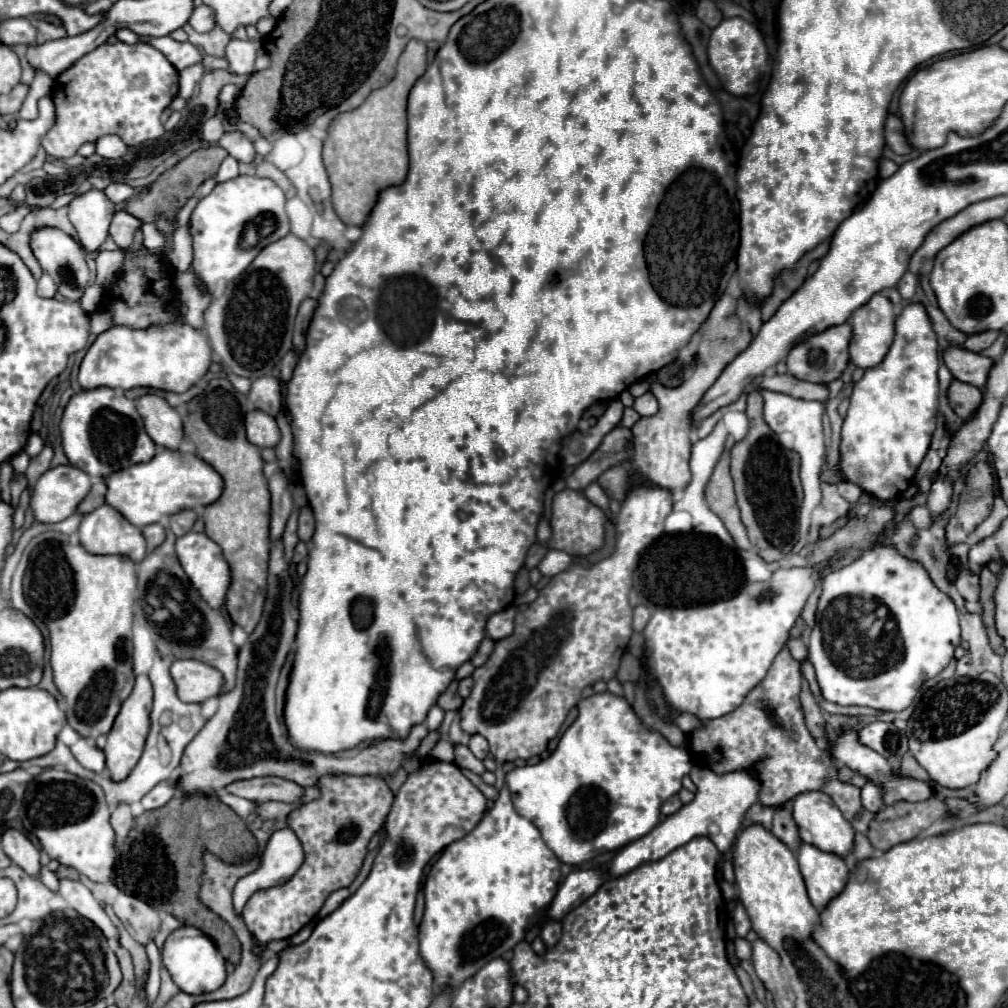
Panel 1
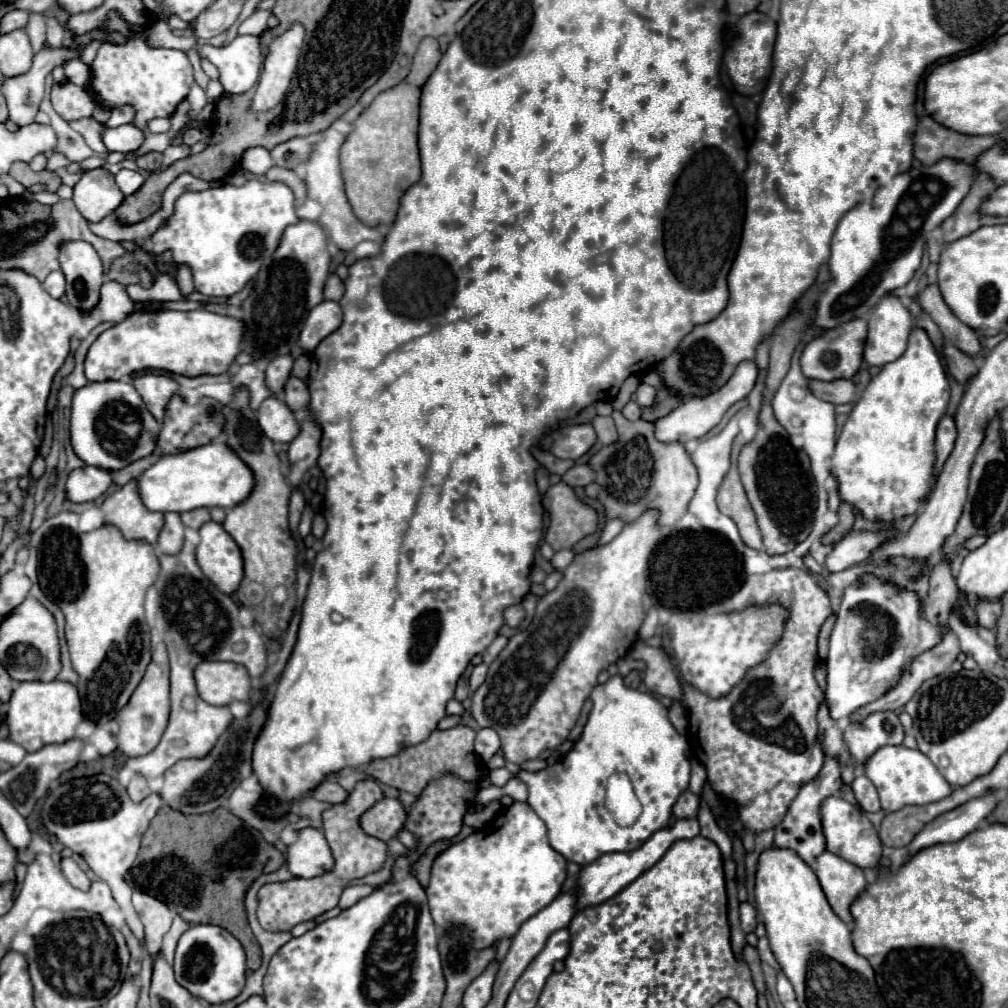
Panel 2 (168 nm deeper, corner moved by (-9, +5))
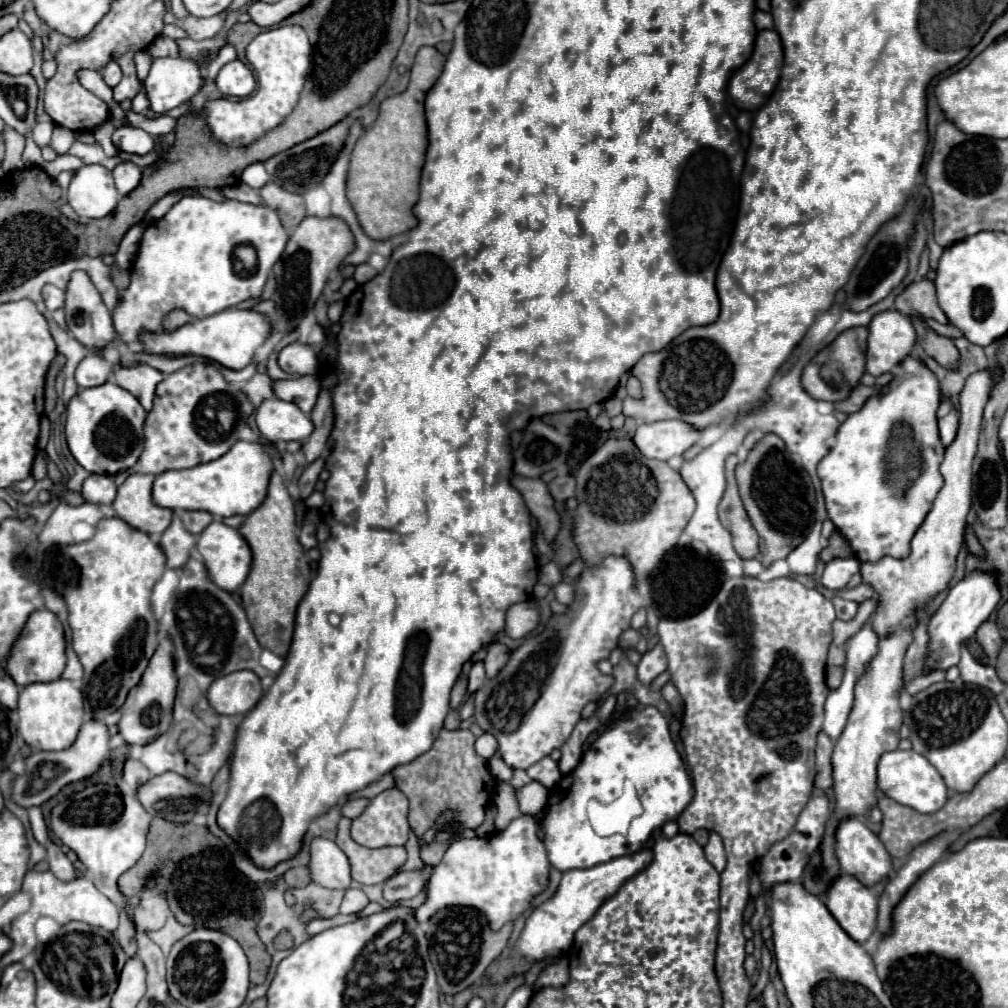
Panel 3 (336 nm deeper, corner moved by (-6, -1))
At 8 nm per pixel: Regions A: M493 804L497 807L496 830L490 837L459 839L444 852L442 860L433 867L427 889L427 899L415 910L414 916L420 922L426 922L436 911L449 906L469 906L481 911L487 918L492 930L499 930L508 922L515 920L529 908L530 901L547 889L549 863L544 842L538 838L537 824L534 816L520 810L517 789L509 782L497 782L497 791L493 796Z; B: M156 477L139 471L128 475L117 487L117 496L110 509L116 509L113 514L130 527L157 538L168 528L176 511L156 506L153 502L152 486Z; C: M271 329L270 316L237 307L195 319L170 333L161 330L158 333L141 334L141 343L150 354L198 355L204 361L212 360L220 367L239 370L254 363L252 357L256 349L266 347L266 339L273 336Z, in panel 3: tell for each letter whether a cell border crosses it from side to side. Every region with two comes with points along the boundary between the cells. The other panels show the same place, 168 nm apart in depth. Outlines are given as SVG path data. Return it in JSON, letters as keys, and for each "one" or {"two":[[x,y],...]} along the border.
{"A":{"two":[[523,813],[503,830],[495,832]]},"B":"one","C":"one"}

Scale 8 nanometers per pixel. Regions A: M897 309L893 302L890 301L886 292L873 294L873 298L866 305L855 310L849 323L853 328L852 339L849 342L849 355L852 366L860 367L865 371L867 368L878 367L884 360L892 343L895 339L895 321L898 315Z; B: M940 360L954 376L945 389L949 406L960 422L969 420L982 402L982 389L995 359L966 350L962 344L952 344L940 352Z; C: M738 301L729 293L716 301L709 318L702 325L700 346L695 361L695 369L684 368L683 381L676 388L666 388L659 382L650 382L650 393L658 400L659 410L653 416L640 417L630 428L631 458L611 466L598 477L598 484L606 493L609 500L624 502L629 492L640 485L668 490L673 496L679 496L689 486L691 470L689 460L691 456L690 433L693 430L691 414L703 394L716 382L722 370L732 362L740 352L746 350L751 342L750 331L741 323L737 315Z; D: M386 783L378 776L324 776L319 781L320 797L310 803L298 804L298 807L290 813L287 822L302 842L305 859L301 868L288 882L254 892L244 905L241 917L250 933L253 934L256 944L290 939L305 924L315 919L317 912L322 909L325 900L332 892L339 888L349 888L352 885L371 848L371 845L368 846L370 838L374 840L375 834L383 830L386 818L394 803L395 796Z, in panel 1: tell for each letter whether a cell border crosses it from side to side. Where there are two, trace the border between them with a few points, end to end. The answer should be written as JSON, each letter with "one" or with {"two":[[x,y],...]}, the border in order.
{"A":"one","B":{"two":[[954,379],[971,382],[981,389]]},"C":"one","D":"one"}

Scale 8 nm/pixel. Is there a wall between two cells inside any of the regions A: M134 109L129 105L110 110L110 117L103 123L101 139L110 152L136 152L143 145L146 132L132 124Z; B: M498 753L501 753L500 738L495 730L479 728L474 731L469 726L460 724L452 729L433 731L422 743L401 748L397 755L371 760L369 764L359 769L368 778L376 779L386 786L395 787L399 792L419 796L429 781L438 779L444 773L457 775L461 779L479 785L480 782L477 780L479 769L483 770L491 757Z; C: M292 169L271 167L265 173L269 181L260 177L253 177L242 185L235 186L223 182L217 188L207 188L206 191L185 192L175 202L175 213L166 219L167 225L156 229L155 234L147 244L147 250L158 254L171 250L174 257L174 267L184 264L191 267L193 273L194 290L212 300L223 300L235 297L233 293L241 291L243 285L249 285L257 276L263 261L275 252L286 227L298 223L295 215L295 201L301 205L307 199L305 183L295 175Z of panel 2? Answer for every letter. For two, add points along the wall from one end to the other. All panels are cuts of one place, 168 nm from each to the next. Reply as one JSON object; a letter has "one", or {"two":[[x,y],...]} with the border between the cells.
{"A":{"two":[[131,124],[125,123],[113,128],[103,128]]},"B":{"two":[[476,731],[473,749],[476,758],[483,766]]},"C":{"two":[[269,181],[278,180],[284,182],[293,192]]}}

